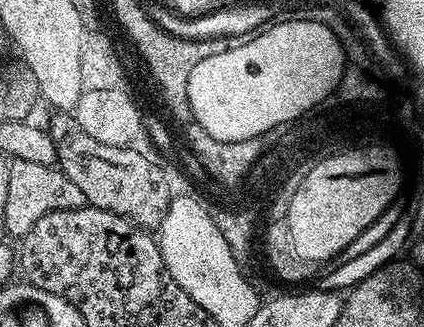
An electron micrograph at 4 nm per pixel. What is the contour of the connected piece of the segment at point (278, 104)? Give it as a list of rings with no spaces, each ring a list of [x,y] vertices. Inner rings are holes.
[[[316,20],[273,23],[238,46],[210,54],[210,58],[202,58],[202,62],[190,70],[188,79],[188,110],[193,121],[218,142],[242,142],[263,137],[263,132],[268,132],[279,124],[288,124],[296,119],[299,121],[313,107],[322,103],[335,91],[344,75],[346,53],[335,31],[327,23]]]

